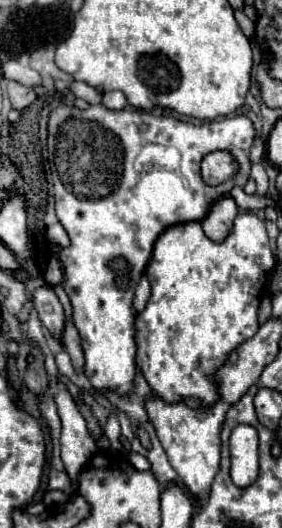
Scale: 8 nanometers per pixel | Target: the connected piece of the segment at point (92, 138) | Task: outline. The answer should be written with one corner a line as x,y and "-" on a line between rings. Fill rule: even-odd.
60,103
48,115
48,163
52,171
54,199
56,199
56,215
62,227
70,237
70,245
60,249
60,261
64,267
64,289
74,307
74,325
82,339
84,349
84,375
92,383
94,389
116,391
118,395
130,395
134,389
134,379
138,373
136,367
136,343
134,343
134,291
138,281
144,275
144,269
150,261
154,241
158,235
174,225
186,221
200,221
206,217
210,203
228,195
232,187
244,187
250,179
250,147
256,137
254,123
246,115
226,117
218,121
206,121
202,125
192,125
186,121
178,121
174,117
152,115
146,111
130,109
130,111
108,111
102,105
90,105
86,109
70,107
-
148,143
172,145
182,153
180,171
184,173
184,185
180,191
172,191
166,195
156,195
156,179
144,179
134,169
134,159
140,149
-
228,149
234,159
240,163
240,173
216,187
210,187
202,181
200,161
206,153

